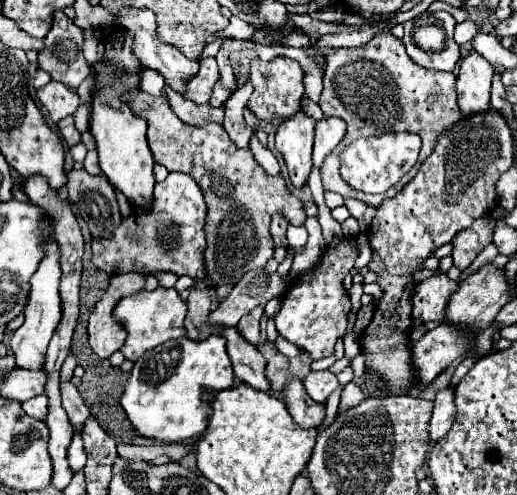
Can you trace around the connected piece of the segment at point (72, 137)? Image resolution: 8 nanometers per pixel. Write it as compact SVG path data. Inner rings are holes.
M73 117L61 119L61 121L57 123L57 127L59 127L59 133L61 133L61 137L65 139L65 143L67 143L69 147L73 147L73 145L77 145L77 143L81 141L81 135L79 135L79 131L77 131L75 125L73 125Z

